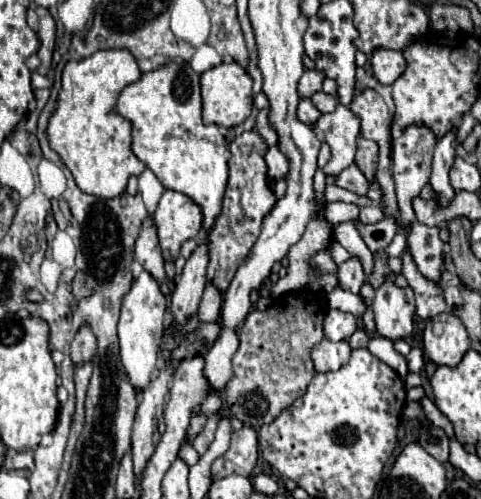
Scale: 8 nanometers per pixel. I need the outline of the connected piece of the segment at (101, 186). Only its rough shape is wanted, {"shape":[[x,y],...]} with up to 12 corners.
{"shape":[[125,49],[63,69],[47,137],[83,193],[113,199],[145,163],[113,111]]}

